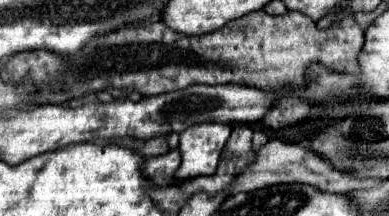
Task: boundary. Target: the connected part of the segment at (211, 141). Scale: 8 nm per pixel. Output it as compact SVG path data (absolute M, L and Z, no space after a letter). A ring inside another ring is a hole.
M197 124L187 128L181 134L179 150L181 150L181 166L175 170L173 178L193 178L193 176L209 176L215 172L223 146L231 134L227 124Z

